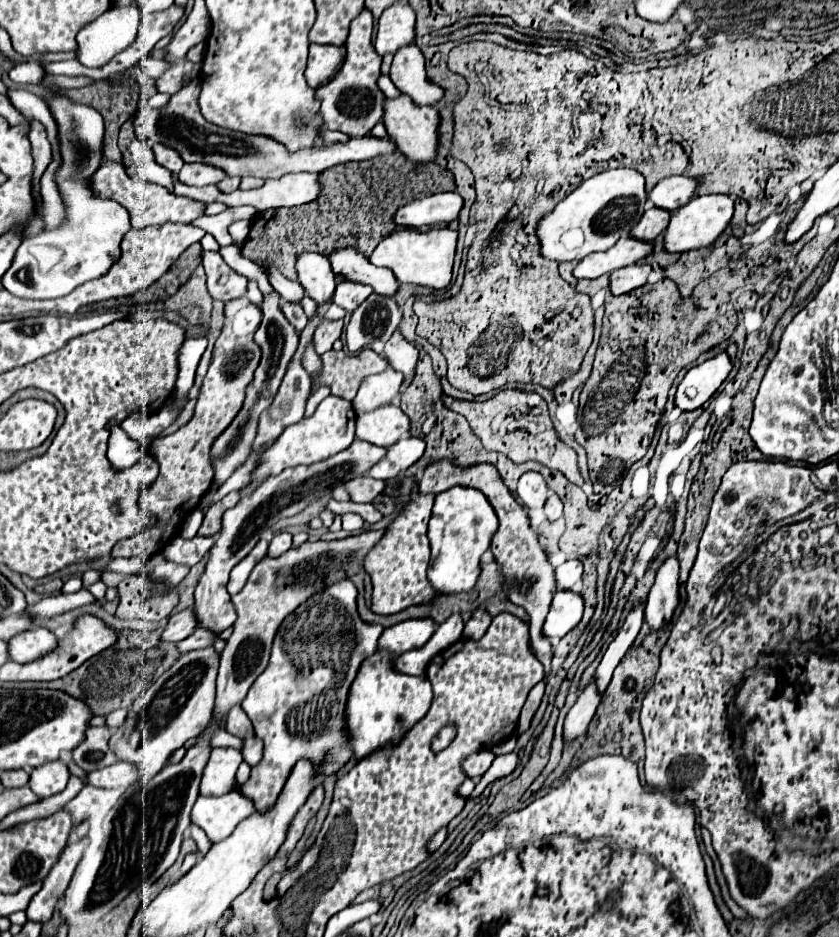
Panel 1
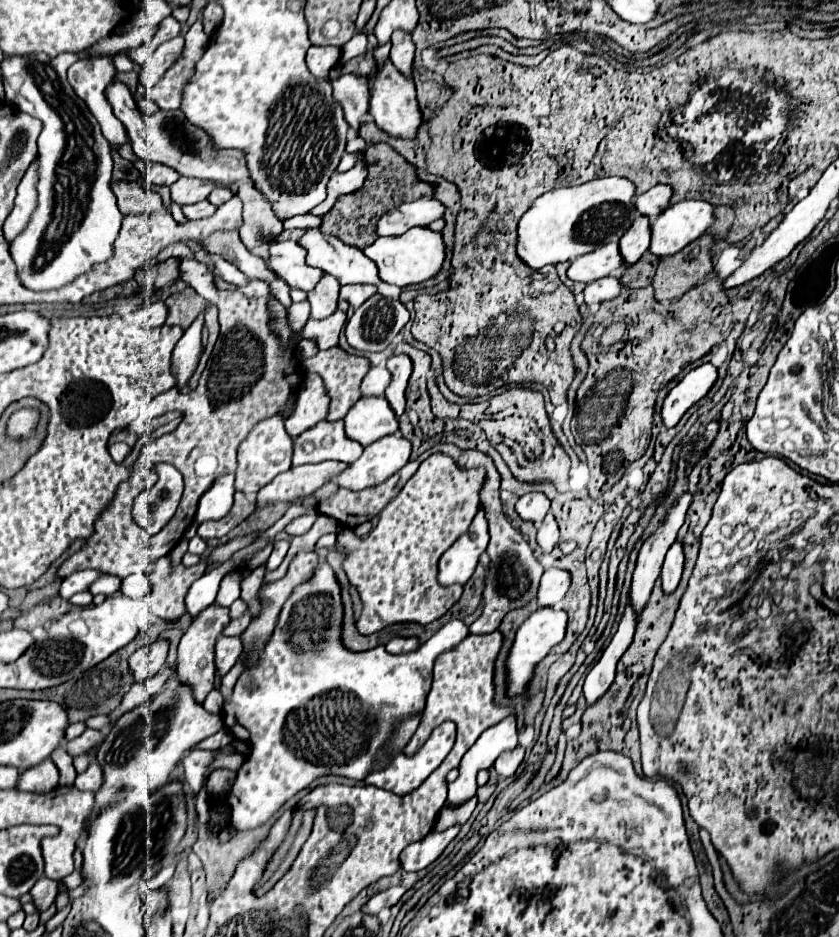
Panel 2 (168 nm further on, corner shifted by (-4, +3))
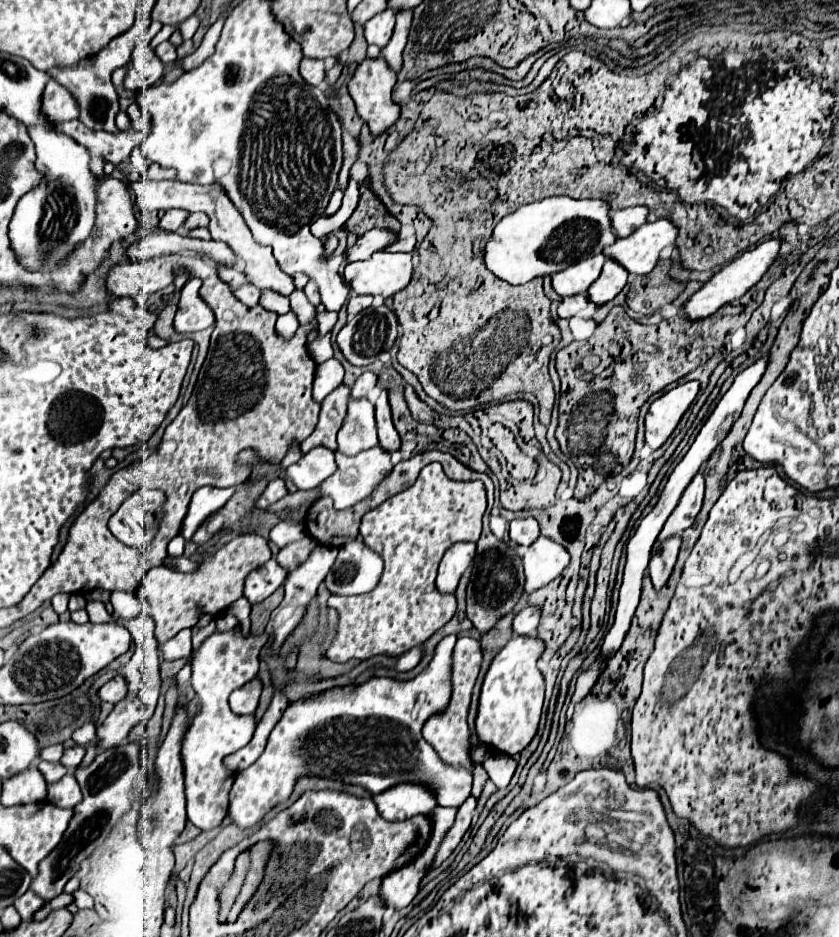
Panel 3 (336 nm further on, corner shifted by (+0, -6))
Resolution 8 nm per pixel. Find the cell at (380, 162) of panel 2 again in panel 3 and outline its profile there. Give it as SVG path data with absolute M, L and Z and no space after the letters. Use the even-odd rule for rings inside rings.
M365 187L365 193L361 195L361 201L359 201L349 223L353 225L353 221L355 221L355 233L359 237L363 233L367 233L369 229L375 229L375 227L389 229L389 231L395 231L395 233L399 233L399 229L401 229L399 221L387 213L383 203L371 193L369 187Z

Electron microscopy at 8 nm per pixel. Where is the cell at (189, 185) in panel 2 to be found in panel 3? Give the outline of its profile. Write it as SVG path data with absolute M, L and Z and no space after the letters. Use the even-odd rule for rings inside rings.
M169 209L169 211L159 219L159 229L173 233L173 231L177 231L177 229L185 223L187 215L189 215L189 213L181 213L181 209Z

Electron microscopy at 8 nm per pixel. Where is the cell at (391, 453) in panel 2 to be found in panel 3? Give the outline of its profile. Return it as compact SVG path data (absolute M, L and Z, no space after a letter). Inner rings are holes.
M373 447L373 449L367 449L367 451L361 451L359 455L343 455L343 453L335 453L335 461L337 461L337 471L327 477L327 481L321 483L321 489L313 489L313 493L293 493L293 495L285 495L281 501L277 501L277 505L269 507L267 511L281 511L285 507L293 507L293 505L301 505L301 503L313 503L317 497L325 497L329 495L333 501L335 501L335 509L347 509L359 501L363 501L383 479L385 479L385 473L389 473L389 469L393 469L393 463L391 463L391 455L387 455L381 447Z

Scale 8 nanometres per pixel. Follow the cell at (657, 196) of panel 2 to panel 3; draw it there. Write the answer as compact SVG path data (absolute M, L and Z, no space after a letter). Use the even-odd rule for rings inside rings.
M627 207L621 211L613 211L609 219L615 237L629 237L637 227L647 221L647 213L649 211L645 207Z

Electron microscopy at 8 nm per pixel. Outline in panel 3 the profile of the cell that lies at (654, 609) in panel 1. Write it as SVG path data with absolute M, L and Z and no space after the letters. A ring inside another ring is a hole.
M673 535L673 537L665 539L665 541L661 543L659 551L655 551L655 553L651 555L647 573L649 573L655 589L661 589L661 587L665 585L665 581L669 579L669 575L671 575L671 571L673 571L673 565L675 565L675 561L677 561L679 545L681 545L681 537L679 537L679 535Z

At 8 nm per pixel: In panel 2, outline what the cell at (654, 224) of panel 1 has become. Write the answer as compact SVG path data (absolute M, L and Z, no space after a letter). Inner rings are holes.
M639 216L633 226L625 232L625 236L619 242L621 254L625 256L625 264L633 264L637 262L643 252L649 248L649 240L651 240L651 222L649 216Z

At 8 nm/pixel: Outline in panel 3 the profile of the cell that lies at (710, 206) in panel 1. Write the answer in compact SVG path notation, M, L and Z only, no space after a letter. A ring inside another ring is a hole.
M667 219L641 225L633 235L617 239L603 249L603 255L619 263L629 275L647 275L659 261L659 253L667 245L675 245L677 227Z

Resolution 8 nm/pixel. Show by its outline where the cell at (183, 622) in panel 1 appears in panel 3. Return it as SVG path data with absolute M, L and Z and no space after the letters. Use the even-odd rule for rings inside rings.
M117 675L115 679L111 679L99 689L99 699L107 703L117 703L121 701L123 695L125 695L125 679L121 675Z

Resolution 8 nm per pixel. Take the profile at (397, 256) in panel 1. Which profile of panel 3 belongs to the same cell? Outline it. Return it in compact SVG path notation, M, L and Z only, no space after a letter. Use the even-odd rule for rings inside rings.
M377 251L365 261L345 267L345 281L357 295L393 297L411 281L411 255Z

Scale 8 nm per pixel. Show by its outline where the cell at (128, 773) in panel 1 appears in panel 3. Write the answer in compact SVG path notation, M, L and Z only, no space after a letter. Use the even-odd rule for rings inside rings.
M71 773L61 777L57 783L47 785L47 801L61 809L73 809L81 801L81 789Z

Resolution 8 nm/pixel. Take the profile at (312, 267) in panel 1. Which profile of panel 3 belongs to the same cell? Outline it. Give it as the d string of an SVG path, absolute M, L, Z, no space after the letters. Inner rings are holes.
M137 181L137 183L129 183L129 191L133 197L135 209L141 213L161 211L161 209L163 211L185 209L189 213L203 211L211 221L207 227L211 233L211 239L227 243L233 249L233 253L239 255L239 259L245 265L245 275L251 279L251 283L255 283L255 287L271 289L271 291L277 291L281 295L289 295L295 289L293 279L289 275L281 273L281 269L277 269L277 263L273 261L271 249L265 245L259 245L253 239L241 213L237 213L237 209L229 201L229 197L225 197L225 193L221 193L219 185L197 185L197 183L179 183L179 181Z

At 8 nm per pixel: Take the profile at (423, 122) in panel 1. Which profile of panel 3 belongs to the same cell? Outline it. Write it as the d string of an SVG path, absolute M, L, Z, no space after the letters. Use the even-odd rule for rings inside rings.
M383 57L361 61L359 67L355 69L351 81L347 83L349 95L353 97L353 101L357 105L357 113L369 125L373 135L379 135L379 133L387 131L399 117L399 105L395 105L391 101L391 91L393 91L395 83L397 83L397 75L389 69L389 65L387 65L387 61Z

